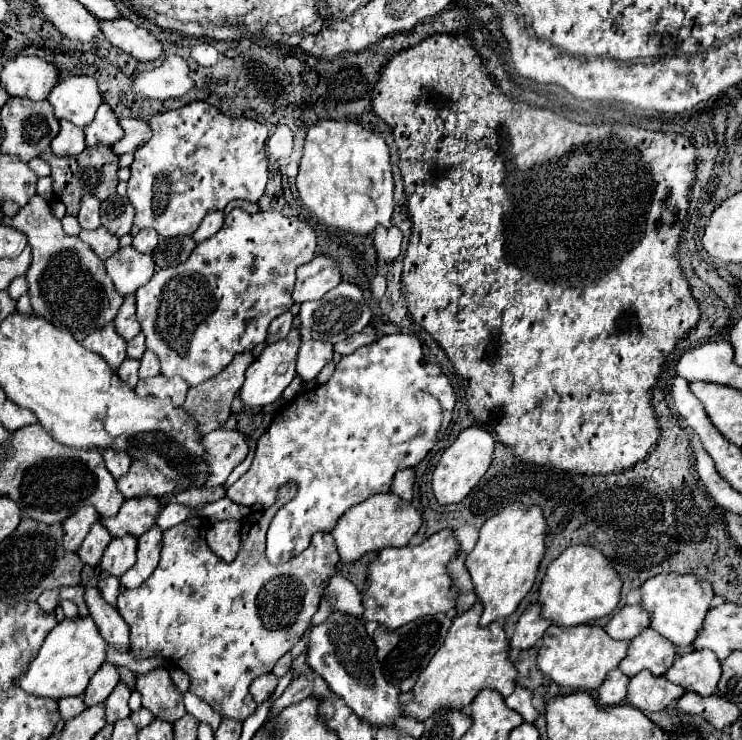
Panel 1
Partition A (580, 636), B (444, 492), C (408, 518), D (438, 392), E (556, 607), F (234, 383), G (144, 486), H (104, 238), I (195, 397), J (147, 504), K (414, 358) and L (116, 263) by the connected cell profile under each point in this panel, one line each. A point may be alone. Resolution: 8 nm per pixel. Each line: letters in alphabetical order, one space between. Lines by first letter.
A
B
C
D K
E
F I
G
H
J
L

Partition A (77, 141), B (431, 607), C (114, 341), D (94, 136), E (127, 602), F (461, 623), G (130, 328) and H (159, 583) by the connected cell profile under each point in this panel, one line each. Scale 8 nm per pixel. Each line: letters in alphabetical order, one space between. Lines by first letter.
A
B
C
D
E H
F
G

